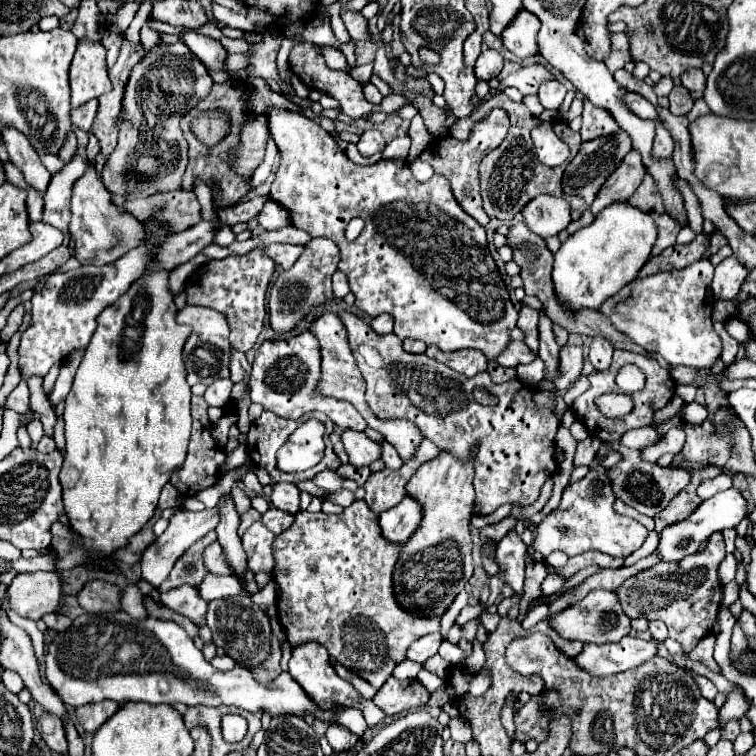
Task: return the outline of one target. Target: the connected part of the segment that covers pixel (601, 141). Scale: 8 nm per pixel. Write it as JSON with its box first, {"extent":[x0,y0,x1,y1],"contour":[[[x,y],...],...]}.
{"extent":[563,129,633,205],"contour":[[[619,129],[613,135],[605,135],[605,137],[597,137],[597,139],[581,143],[579,153],[565,167],[565,173],[563,173],[563,193],[567,193],[567,195],[579,195],[587,205],[591,205],[593,199],[595,199],[595,195],[597,195],[597,191],[601,189],[601,185],[619,167],[619,163],[623,161],[623,157],[631,149],[633,149],[631,139],[629,139],[629,135],[623,129]]]}

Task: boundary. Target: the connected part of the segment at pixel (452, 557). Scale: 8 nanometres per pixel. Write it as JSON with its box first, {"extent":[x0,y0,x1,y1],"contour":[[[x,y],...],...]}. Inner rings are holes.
{"extent":[393,451,475,617],"contour":[[[447,451],[423,463],[405,485],[411,499],[421,505],[421,523],[399,553],[393,569],[395,599],[419,617],[441,617],[473,575],[469,519],[475,501],[473,463],[461,463]]]}

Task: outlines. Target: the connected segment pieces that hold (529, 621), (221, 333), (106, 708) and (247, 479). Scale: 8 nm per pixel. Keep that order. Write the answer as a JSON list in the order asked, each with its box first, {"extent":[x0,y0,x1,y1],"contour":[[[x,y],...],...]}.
[{"extent":[521,607,549,629],"contour":[[[533,607],[533,609],[525,615],[525,619],[521,621],[521,627],[523,627],[523,629],[535,627],[539,621],[543,621],[543,619],[547,617],[547,613],[549,613],[547,607]]]},{"extent":[177,305,229,385],"contour":[[[187,305],[183,307],[177,317],[177,323],[181,325],[189,325],[193,331],[183,347],[183,361],[185,361],[185,369],[187,369],[187,383],[195,385],[195,383],[203,383],[209,385],[213,383],[213,379],[223,379],[229,377],[229,325],[225,323],[225,315],[217,313],[217,311],[209,311],[207,307],[195,307],[195,305]]]},{"extent":[77,701,119,733],"contour":[[[103,701],[103,703],[91,703],[77,709],[77,721],[83,725],[85,731],[95,733],[115,711],[119,709],[119,703],[115,701]]]},{"extent":[241,471,263,493],"contour":[[[249,471],[247,475],[243,475],[241,481],[243,481],[243,485],[245,485],[245,489],[249,493],[261,493],[261,489],[263,489],[263,485],[257,481],[257,475],[253,471]]]}]

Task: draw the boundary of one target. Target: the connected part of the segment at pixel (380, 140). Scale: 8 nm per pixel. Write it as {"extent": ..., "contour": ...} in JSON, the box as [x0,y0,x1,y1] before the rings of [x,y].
{"extent":[357,129,385,157],"contour":[[[371,129],[371,131],[365,131],[361,137],[359,137],[359,143],[357,143],[357,149],[359,149],[359,153],[363,155],[363,157],[371,157],[371,155],[375,155],[375,153],[381,153],[383,149],[385,149],[385,137],[379,133],[379,131],[375,131],[375,129]]]}

